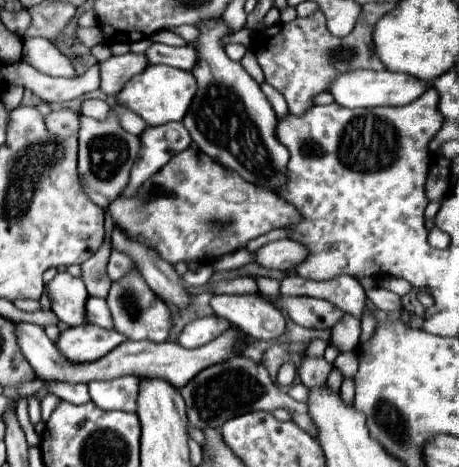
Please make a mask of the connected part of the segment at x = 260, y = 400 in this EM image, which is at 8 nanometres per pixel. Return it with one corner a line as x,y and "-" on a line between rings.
233,356
229,358
229,362
219,362
217,366
209,366
201,370
201,374
197,374
191,382
187,382
179,392
187,404
187,418
193,428
199,428
199,430
221,428
225,420
253,410
273,412
277,408
285,408
293,414
293,420
303,430
307,430
313,438
317,438
317,428
307,412
307,406
301,402
295,402
287,392
283,392
277,384
273,384
263,364
257,364
245,356

